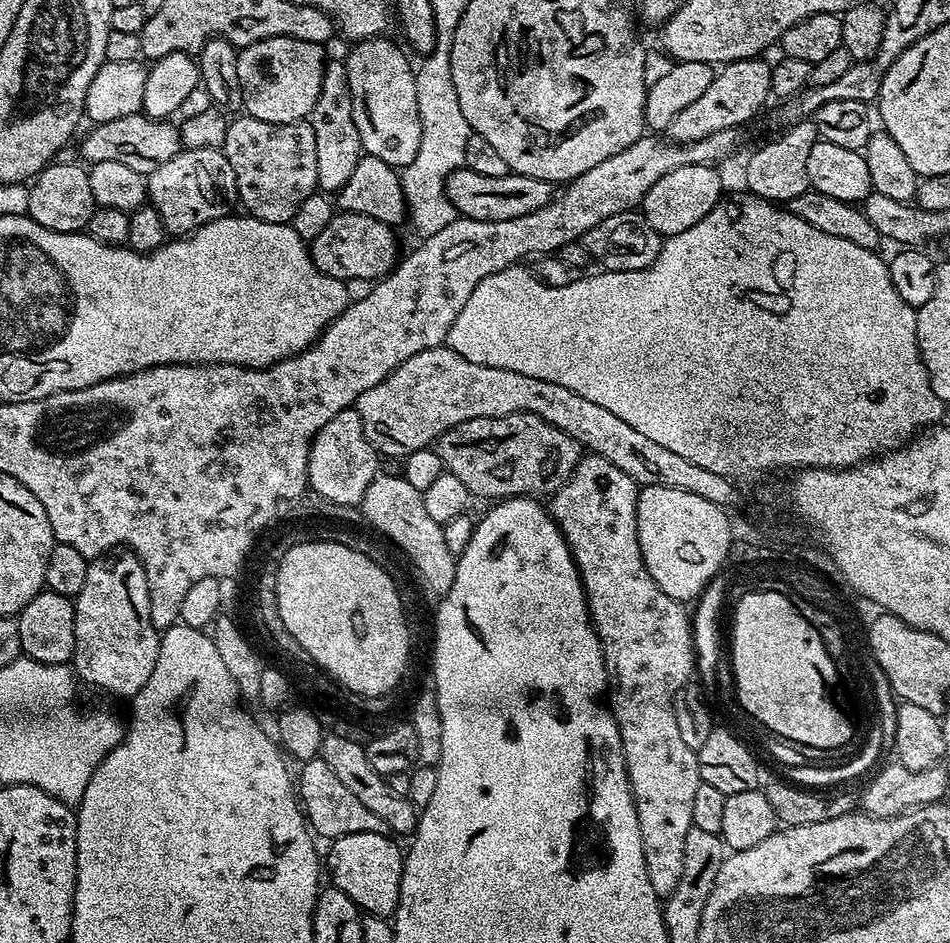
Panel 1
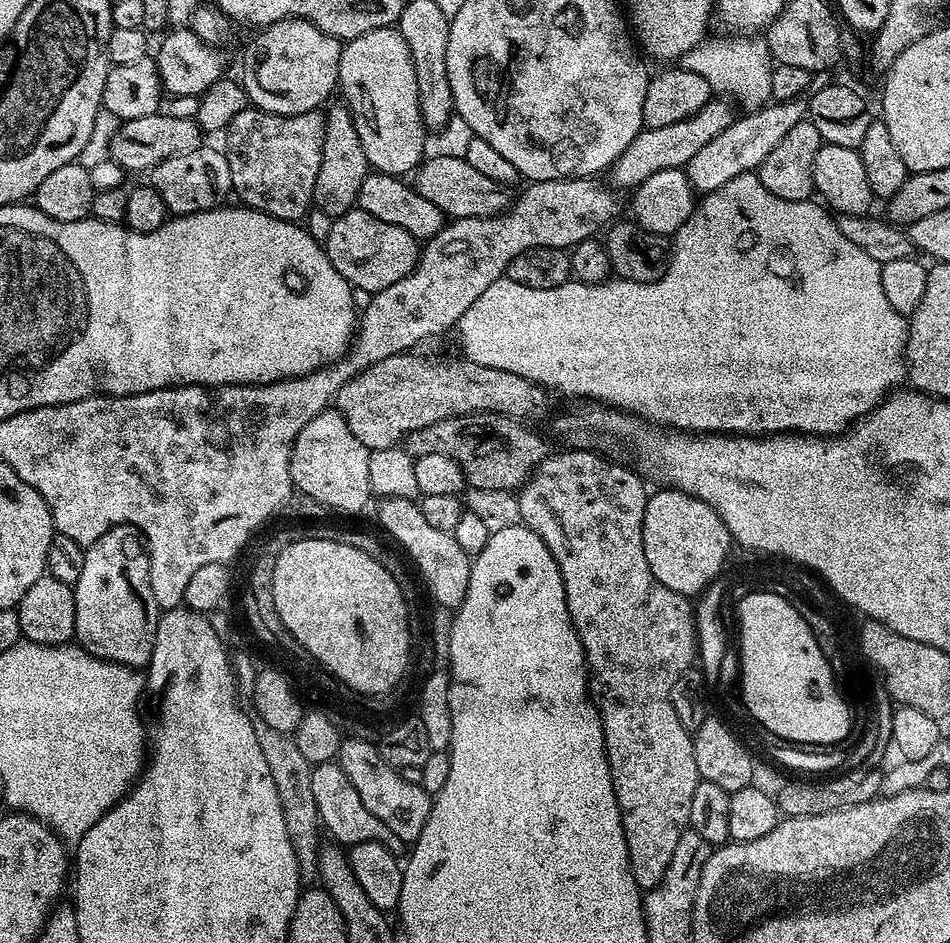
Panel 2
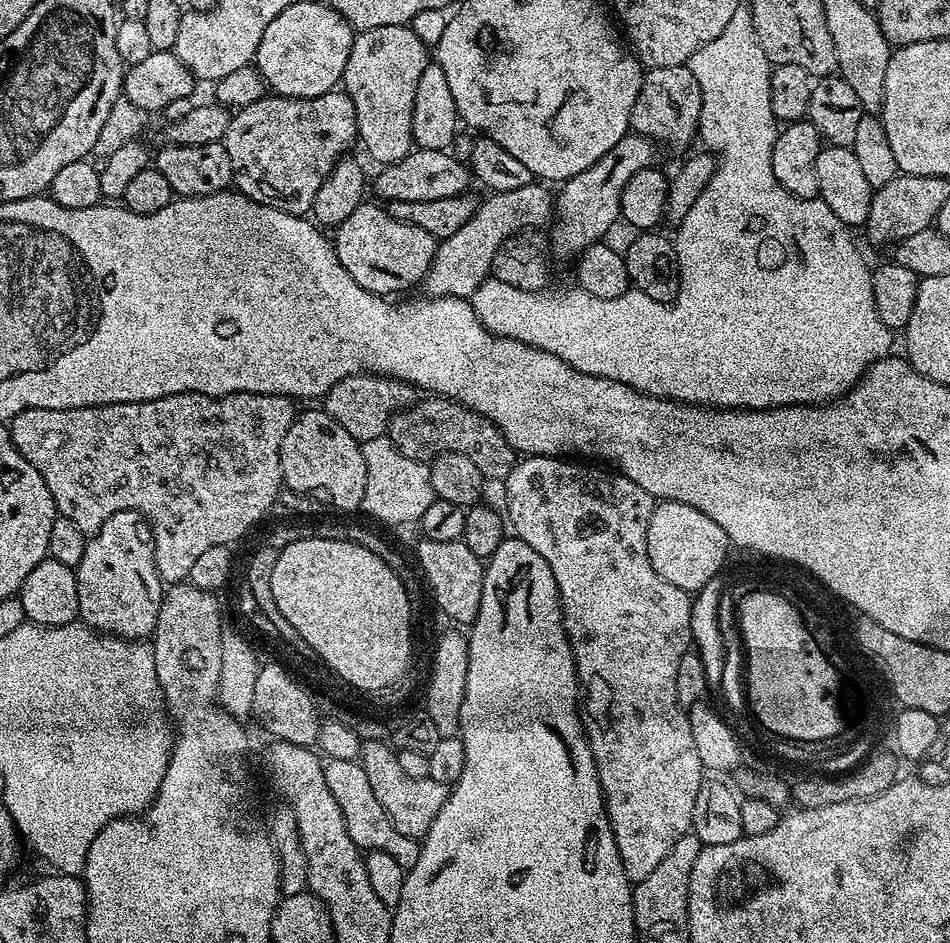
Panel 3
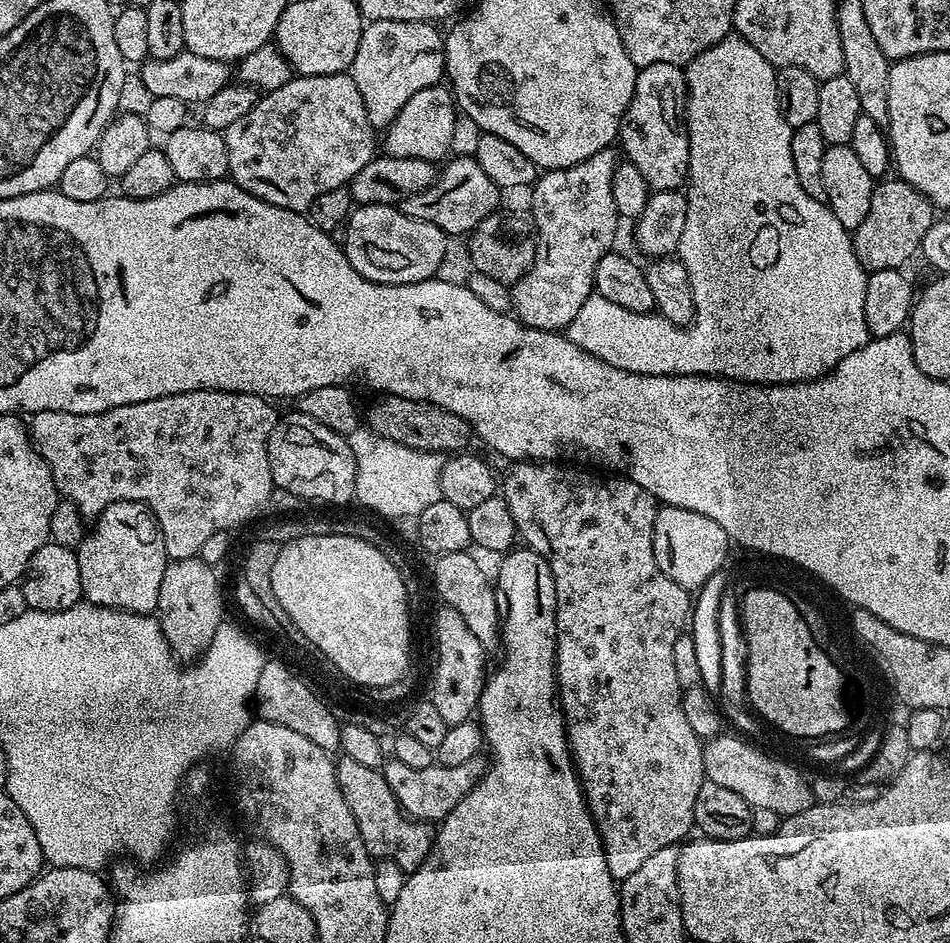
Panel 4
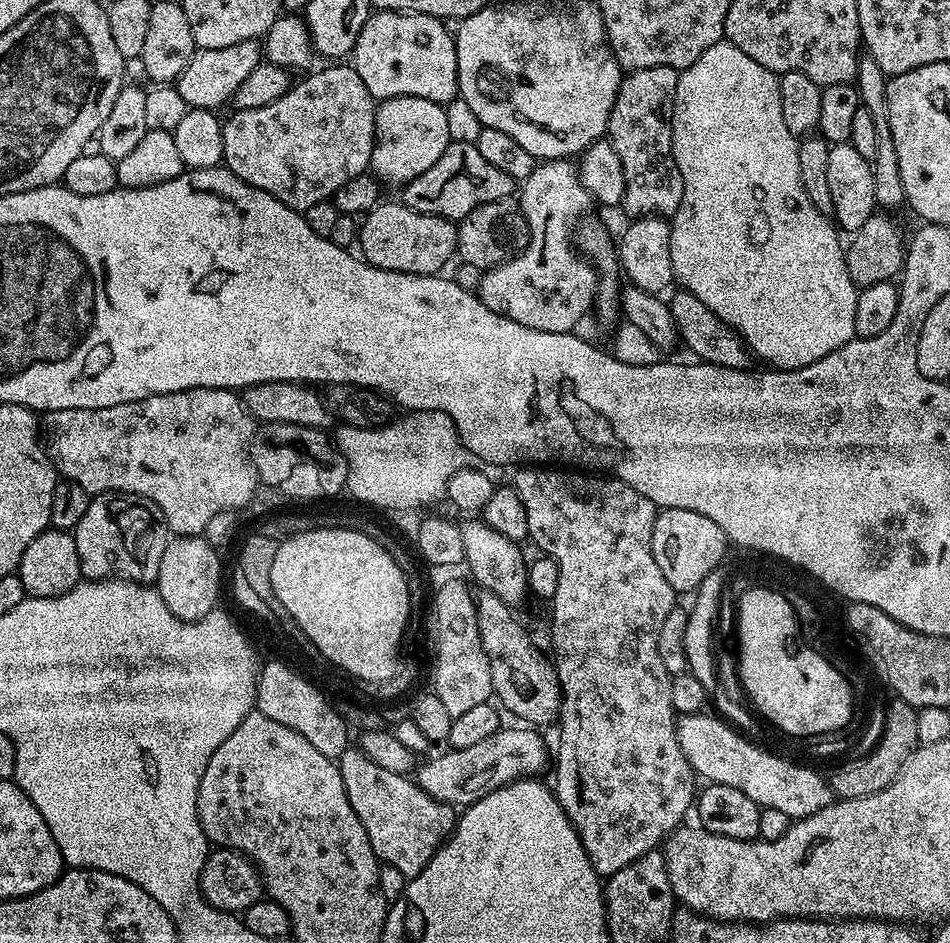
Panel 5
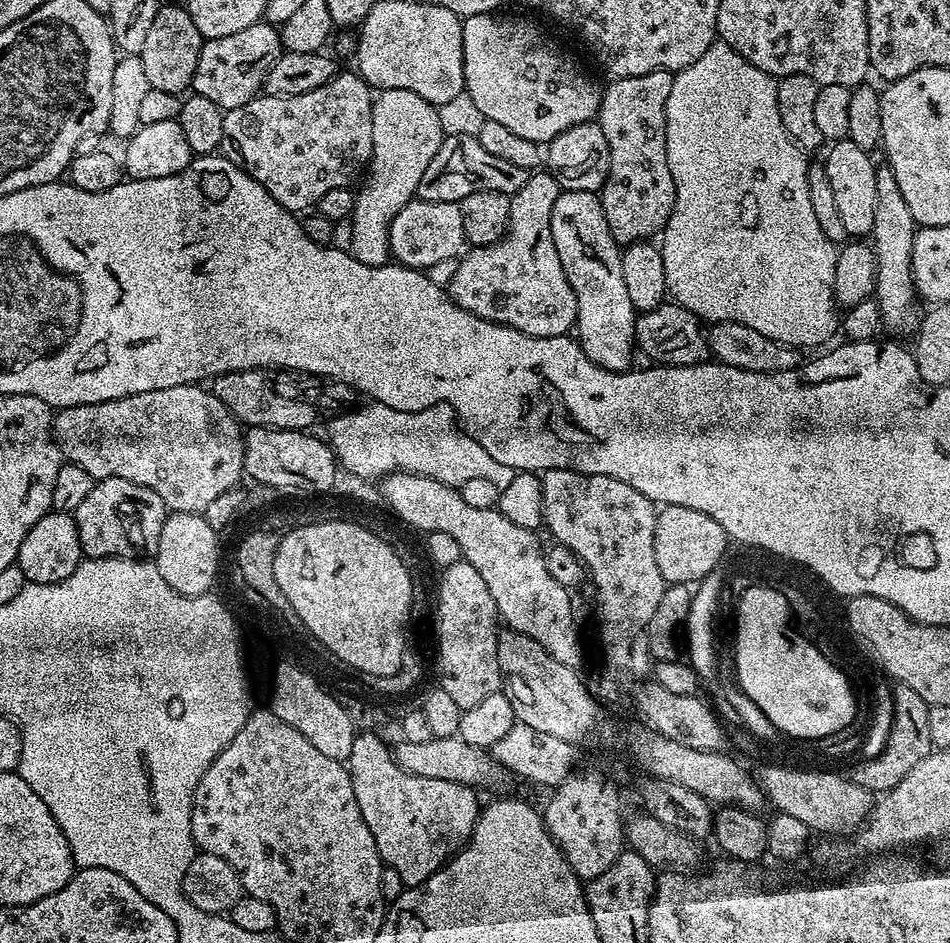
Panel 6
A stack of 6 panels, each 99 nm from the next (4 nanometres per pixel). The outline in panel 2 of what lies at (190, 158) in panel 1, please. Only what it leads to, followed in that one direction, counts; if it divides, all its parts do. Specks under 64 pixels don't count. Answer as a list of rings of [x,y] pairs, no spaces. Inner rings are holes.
[[[201,146],[198,150],[190,150],[190,154],[166,158],[151,169],[150,183],[158,190],[158,194],[162,194],[162,202],[166,202],[172,216],[185,216],[221,207],[227,201],[224,199],[230,196],[232,179],[228,159],[219,147],[208,147]]]

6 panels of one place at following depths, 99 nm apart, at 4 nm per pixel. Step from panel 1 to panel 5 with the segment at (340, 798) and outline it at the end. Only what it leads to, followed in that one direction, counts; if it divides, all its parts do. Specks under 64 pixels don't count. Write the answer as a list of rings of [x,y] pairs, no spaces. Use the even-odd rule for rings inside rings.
[[[350,746],[340,755],[338,763],[342,786],[346,786],[346,798],[350,798],[354,814],[358,814],[362,826],[366,826],[376,859],[381,864],[395,866],[405,878],[418,875],[452,835],[458,819],[457,809],[426,794],[415,779],[382,770],[382,766],[370,762],[359,747]]]

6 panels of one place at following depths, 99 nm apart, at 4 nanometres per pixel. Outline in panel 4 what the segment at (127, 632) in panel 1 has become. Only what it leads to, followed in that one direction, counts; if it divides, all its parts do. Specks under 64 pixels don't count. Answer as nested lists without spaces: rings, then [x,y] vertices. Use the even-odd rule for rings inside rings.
[[[119,500],[102,514],[95,517],[93,526],[85,535],[79,548],[75,549],[78,558],[78,574],[82,574],[82,597],[87,603],[103,608],[120,608],[124,612],[142,612],[152,614],[158,606],[158,590],[162,590],[162,574],[169,566],[168,551],[162,538],[155,514],[145,504],[133,500]]]

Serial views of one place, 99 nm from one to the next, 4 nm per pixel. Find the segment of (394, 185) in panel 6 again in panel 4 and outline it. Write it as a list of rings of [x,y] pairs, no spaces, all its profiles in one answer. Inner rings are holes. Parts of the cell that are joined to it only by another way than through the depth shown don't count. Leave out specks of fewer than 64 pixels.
[[[437,86],[418,90],[418,94],[414,94],[414,98],[410,98],[410,102],[406,102],[406,106],[402,106],[402,110],[398,110],[394,122],[383,133],[383,151],[394,158],[443,161],[452,151],[457,117],[456,101],[447,87]]]

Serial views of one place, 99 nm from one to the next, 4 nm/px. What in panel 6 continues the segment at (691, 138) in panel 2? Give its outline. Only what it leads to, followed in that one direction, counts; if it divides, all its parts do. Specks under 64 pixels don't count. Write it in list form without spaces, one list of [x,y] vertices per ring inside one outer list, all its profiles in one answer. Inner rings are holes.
[[[533,171],[526,186],[511,197],[504,235],[493,244],[473,247],[459,257],[450,295],[462,310],[483,320],[495,320],[522,334],[554,338],[567,336],[575,329],[576,299],[550,235],[550,210],[554,210],[562,189],[559,179],[551,171],[544,171]]]

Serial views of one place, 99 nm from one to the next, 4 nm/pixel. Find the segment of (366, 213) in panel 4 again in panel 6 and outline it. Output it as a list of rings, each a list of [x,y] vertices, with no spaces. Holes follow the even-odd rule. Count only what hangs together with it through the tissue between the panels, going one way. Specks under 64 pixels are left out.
[[[413,198],[406,206],[402,206],[402,210],[398,210],[398,214],[394,214],[388,237],[391,259],[408,268],[426,270],[434,266],[434,262],[442,262],[445,258],[456,260],[466,248],[460,205]]]

